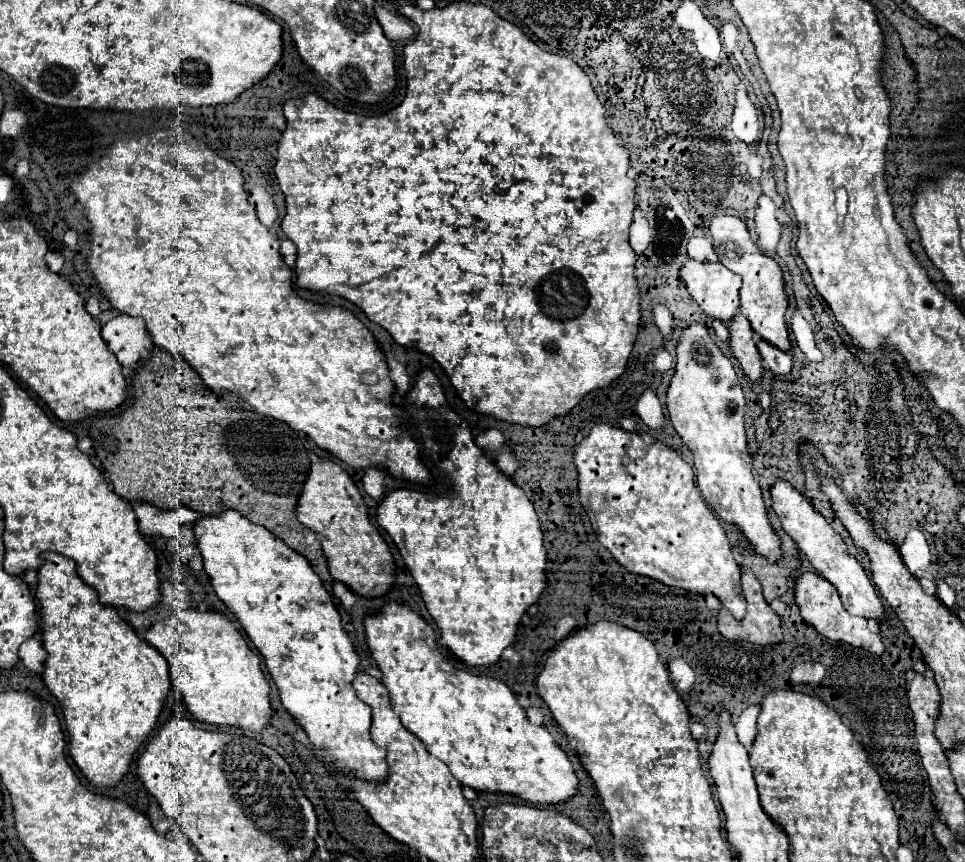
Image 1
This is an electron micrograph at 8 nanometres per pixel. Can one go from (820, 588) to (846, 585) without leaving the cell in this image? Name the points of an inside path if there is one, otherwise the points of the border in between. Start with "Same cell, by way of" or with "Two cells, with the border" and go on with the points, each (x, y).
Two cells, with the border (815, 571), (833, 584), (839, 593), (839, 598), (845, 610), (849, 614), (868, 620)

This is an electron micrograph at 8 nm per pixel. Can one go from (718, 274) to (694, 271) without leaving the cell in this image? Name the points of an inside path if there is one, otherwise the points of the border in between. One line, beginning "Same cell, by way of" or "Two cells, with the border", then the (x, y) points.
Same cell, by way of (706, 279)

